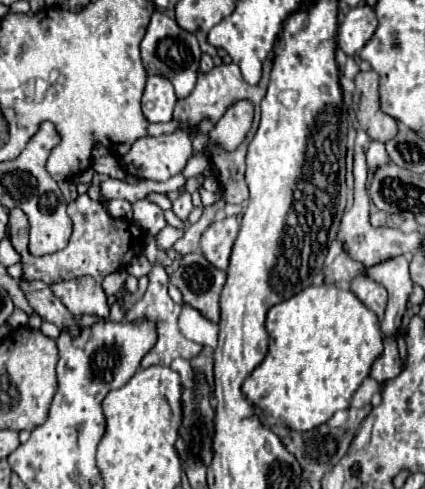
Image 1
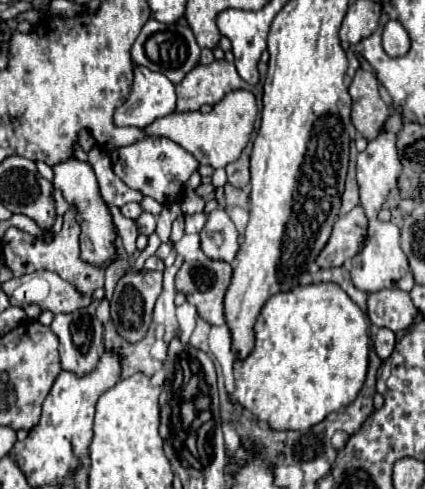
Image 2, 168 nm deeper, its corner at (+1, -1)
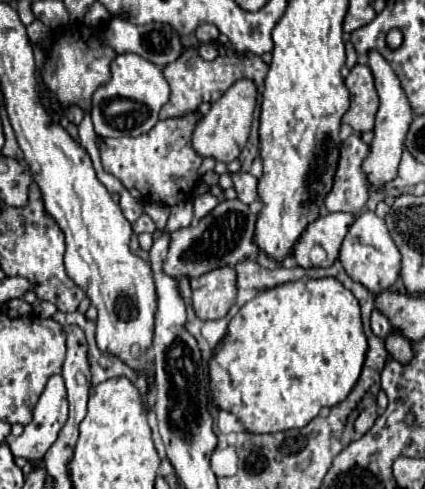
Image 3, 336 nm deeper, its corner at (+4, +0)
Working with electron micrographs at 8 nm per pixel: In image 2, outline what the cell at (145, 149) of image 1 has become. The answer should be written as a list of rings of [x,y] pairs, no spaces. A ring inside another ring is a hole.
[[[145,138],[141,142],[135,142],[131,146],[123,146],[111,152],[111,166],[113,172],[129,186],[143,196],[151,196],[161,204],[167,204],[169,198],[175,198],[183,192],[183,184],[189,180],[189,176],[197,170],[199,162],[193,154],[189,154],[179,144],[167,140],[167,138]]]

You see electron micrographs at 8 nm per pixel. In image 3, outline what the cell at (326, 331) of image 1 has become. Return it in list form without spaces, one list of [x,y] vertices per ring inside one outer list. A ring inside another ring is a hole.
[[[334,277],[298,279],[262,291],[230,319],[228,333],[208,359],[212,401],[234,413],[248,433],[278,433],[308,425],[322,407],[344,401],[356,385],[368,343],[362,331],[356,297]]]

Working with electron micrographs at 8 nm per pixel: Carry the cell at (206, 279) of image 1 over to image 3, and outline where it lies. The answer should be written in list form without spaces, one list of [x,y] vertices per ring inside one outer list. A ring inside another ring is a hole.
[[[232,267],[214,269],[190,281],[192,307],[196,315],[206,319],[222,319],[236,301],[236,271]]]

